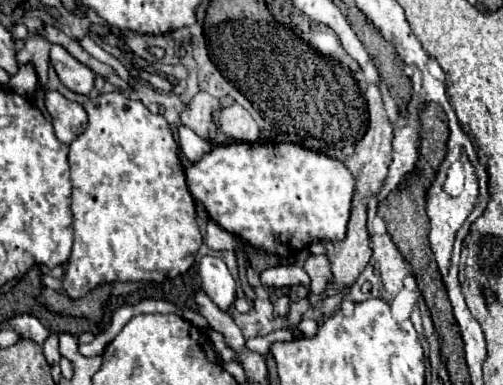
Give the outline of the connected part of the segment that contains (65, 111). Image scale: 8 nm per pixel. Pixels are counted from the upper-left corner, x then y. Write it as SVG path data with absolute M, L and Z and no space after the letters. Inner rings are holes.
M60 92L46 94L46 110L52 116L54 134L62 144L70 144L88 124L88 114L78 102L66 100Z

